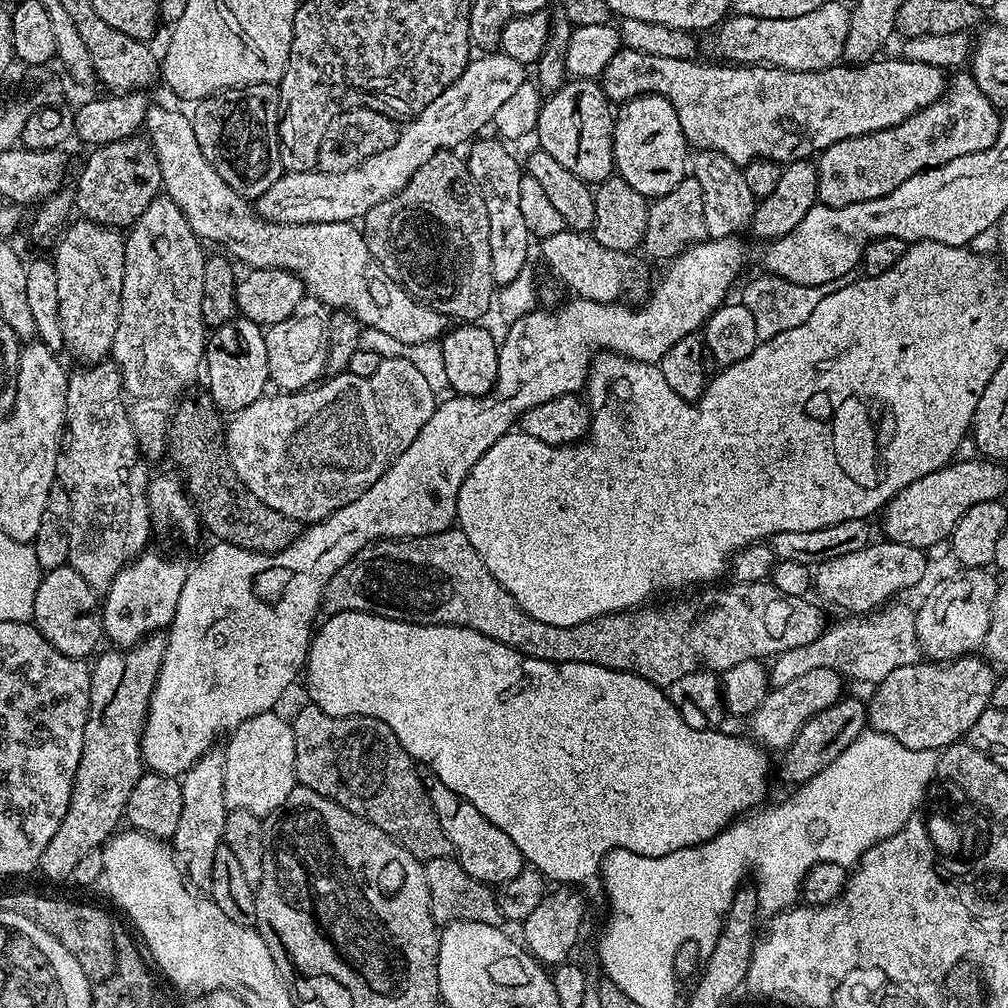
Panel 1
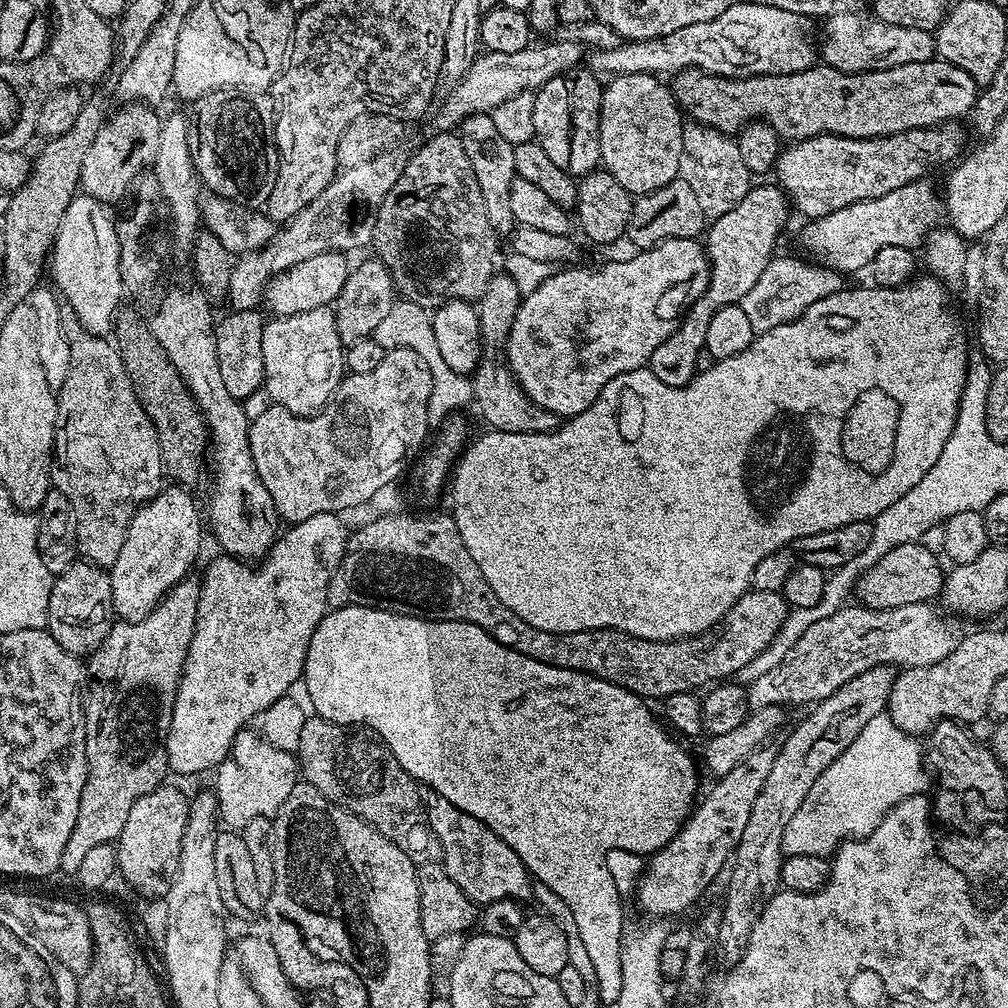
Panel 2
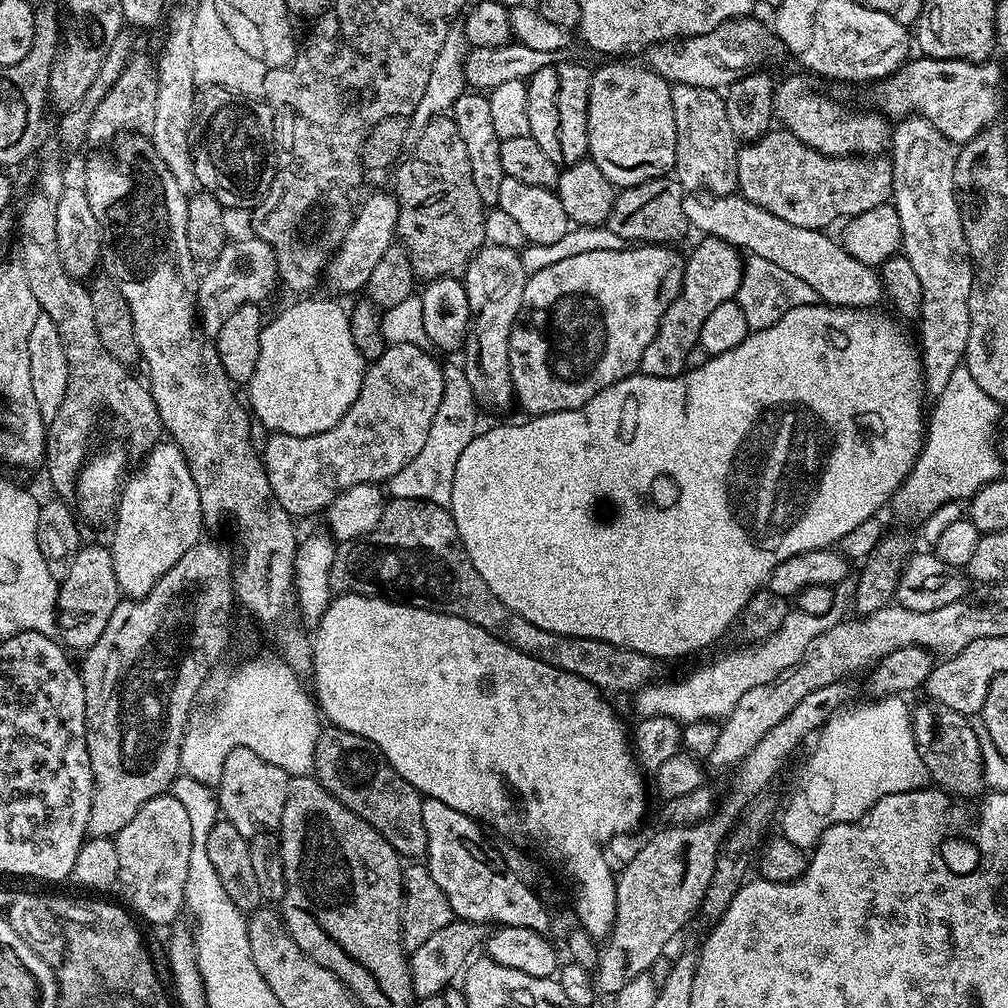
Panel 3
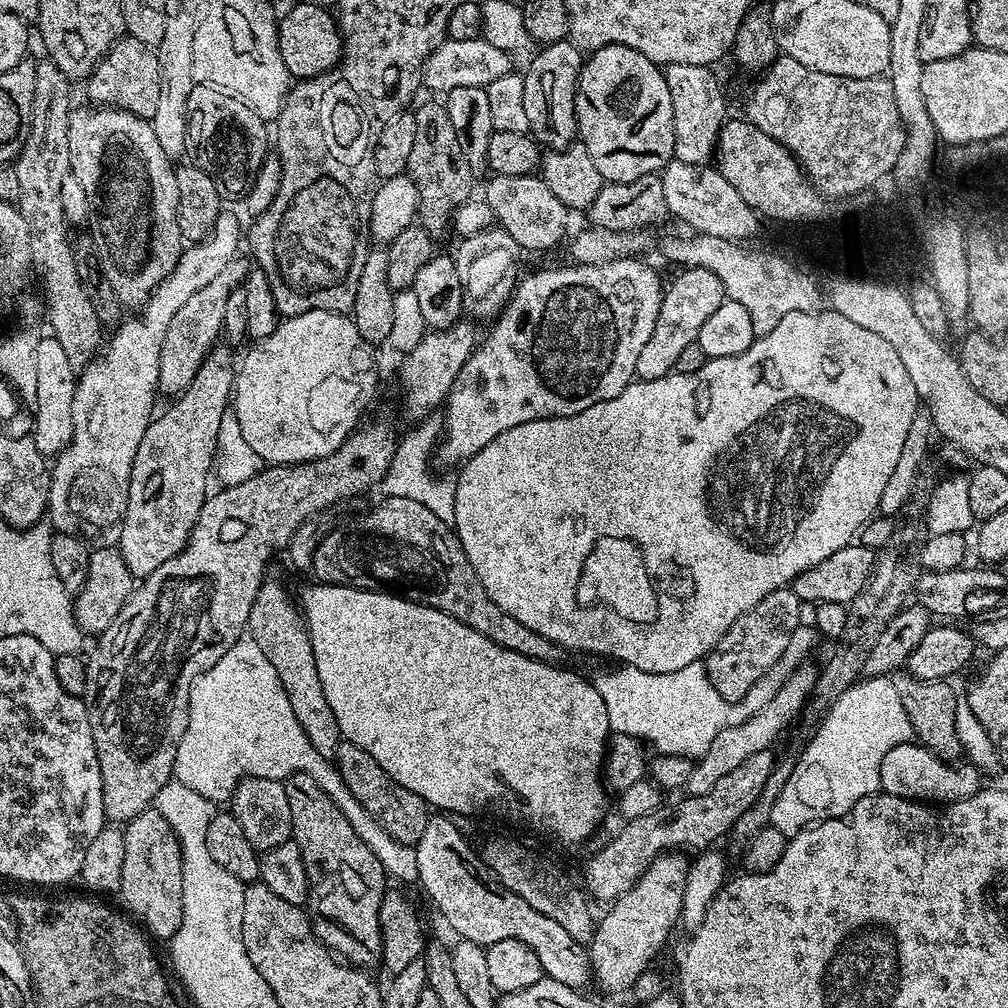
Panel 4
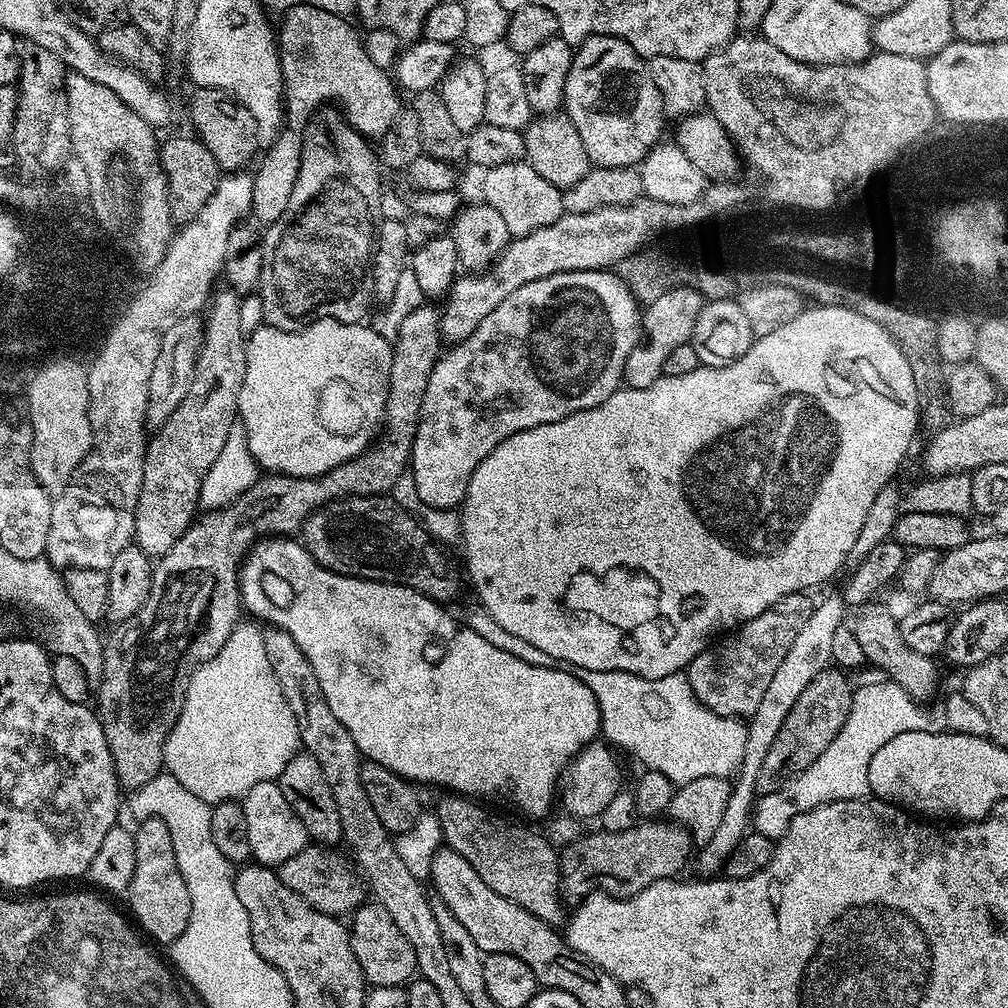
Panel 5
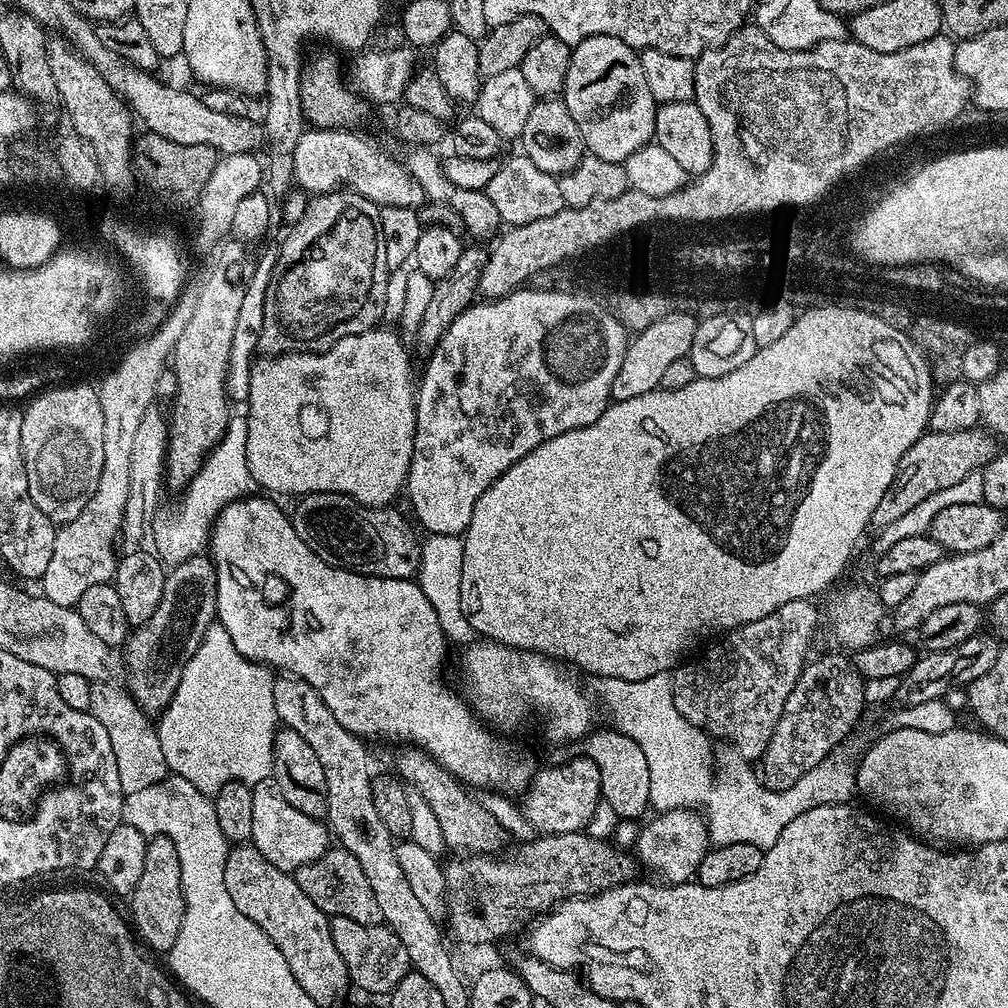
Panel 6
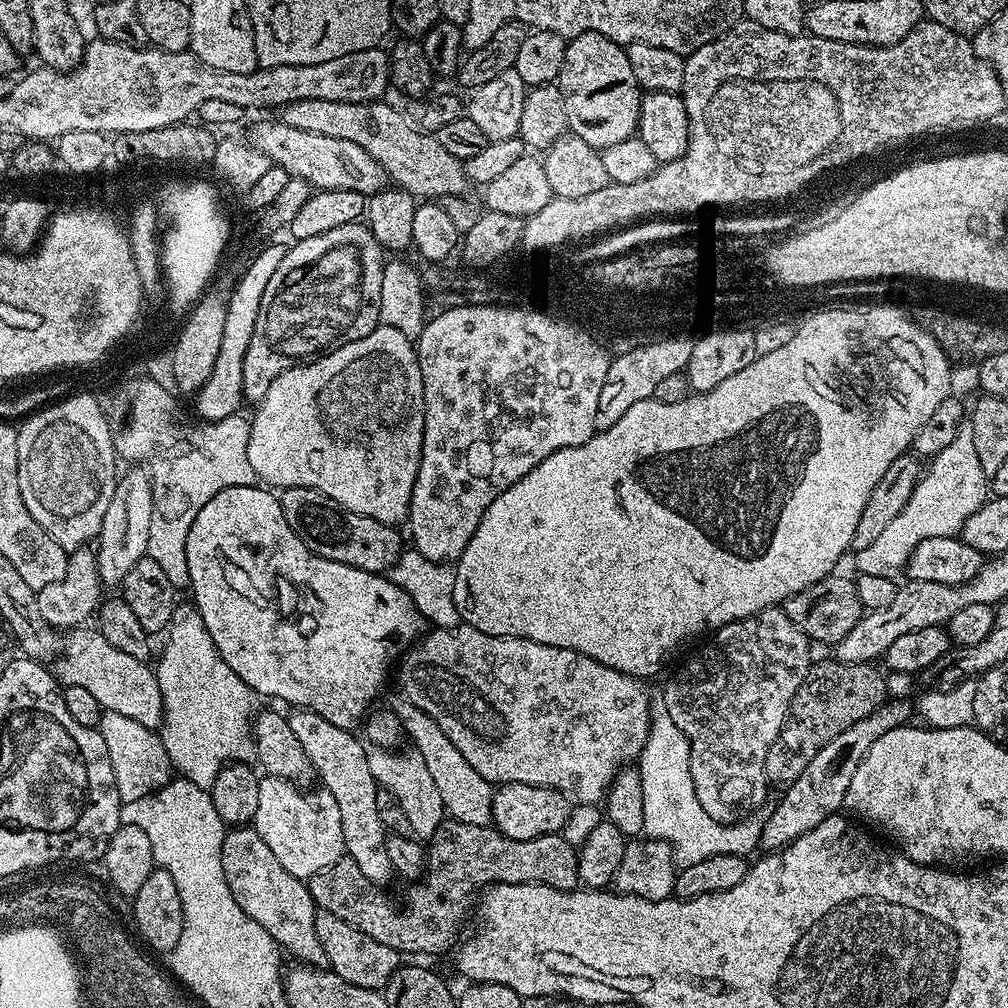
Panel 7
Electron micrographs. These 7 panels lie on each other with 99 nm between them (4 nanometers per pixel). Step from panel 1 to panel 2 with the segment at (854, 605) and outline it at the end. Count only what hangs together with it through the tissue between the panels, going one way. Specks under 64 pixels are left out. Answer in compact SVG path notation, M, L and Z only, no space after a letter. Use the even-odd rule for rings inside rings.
M919 542L894 547L882 560L862 574L854 596L865 608L897 608L911 604L927 604L935 601L944 590L945 569L940 569L941 557L926 550Z

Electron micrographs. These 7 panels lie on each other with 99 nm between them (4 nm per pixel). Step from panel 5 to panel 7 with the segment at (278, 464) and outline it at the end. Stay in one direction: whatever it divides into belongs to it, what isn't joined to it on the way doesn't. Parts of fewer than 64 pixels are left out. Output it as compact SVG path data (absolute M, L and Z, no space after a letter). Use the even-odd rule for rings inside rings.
M377 326L370 334L366 334L366 338L358 338L349 344L343 344L340 348L335 348L332 352L326 352L317 355L315 358L301 362L295 368L286 370L282 374L278 374L270 382L270 390L266 390L263 400L259 401L256 416L251 417L252 429L250 430L250 442L248 443L248 453L250 454L250 466L254 466L254 474L257 481L263 482L269 489L283 490L285 488L313 488L322 494L326 494L330 498L334 498L334 502L338 502L346 510L357 512L358 514L366 514L366 518L374 518L383 524L399 525L399 520L403 521L408 515L408 503L412 501L412 491L414 490L414 482L418 474L418 466L420 465L420 455L422 454L422 434L424 433L424 387L422 386L422 370L420 363L416 357L416 346L411 339L405 334L399 333L398 330Z

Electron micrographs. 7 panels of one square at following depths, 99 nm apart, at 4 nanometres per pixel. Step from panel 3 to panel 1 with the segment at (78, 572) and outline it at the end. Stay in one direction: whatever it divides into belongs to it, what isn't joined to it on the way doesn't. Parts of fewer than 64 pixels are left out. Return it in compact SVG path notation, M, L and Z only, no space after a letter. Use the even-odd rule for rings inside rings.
M50 568L41 575L38 594L34 596L32 620L34 627L67 656L88 658L101 647L100 640L104 636L101 597L73 568Z

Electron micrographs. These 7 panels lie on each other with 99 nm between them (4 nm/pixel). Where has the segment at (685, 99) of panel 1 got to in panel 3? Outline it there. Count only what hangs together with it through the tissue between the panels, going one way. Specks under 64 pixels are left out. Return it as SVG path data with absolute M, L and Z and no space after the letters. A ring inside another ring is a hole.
M921 55L919 59L909 59L904 67L879 81L880 93L876 96L875 107L885 117L903 118L913 114L924 116L945 135L945 138L953 142L974 138L974 134L978 134L999 117L996 115L999 114L1000 103L1004 100L1004 76L1000 73L998 65L975 60L931 60L926 55Z

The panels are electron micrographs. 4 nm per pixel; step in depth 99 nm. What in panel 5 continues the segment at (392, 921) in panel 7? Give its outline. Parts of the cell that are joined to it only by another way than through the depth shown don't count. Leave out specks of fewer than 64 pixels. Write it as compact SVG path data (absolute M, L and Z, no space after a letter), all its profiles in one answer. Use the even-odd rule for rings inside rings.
M663 819L644 820L631 828L621 832L606 832L595 830L587 836L581 835L574 844L566 847L559 853L560 861L560 891L572 902L579 902L593 892L607 892L609 896L623 896L625 898L646 890L659 880L670 880L681 875L684 863L689 863L694 852L692 837L688 835L687 828L680 827L675 822L663 824ZM309 846L294 854L294 858L286 858L286 862L279 864L278 873L280 881L290 886L290 890L294 890L294 894L298 894L310 906L314 906L314 910L340 918L343 917L343 912L355 912L366 900L365 881L354 867L353 861L349 857L348 860L339 856L336 850Z

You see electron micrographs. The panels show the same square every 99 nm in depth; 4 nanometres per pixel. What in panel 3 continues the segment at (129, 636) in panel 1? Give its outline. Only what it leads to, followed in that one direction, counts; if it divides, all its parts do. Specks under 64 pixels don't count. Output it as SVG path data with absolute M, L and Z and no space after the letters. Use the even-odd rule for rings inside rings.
M158 442L143 457L144 465L136 473L129 475L123 481L120 490L120 499L116 506L114 525L110 547L114 562L114 578L118 578L118 586L125 597L140 600L190 550L195 544L201 543L204 519L198 502L198 486L194 486L194 478L190 474L190 466L184 457L184 451L174 442Z

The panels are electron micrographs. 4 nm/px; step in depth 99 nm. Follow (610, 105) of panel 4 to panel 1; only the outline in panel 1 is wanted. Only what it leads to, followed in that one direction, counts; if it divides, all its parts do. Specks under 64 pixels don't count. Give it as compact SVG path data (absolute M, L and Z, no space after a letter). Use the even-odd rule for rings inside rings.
M655 94L635 96L619 105L614 119L615 175L634 186L645 198L670 194L690 168L690 145L672 103Z

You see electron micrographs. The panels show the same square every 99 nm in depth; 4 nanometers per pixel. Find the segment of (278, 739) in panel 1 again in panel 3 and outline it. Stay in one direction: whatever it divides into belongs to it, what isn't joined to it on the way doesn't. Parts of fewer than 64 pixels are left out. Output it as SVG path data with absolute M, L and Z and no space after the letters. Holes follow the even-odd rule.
M235 748L226 754L222 778L218 785L219 811L223 819L236 827L238 834L249 838L261 830L279 829L282 810L286 810L289 777L286 770L258 758L254 750Z

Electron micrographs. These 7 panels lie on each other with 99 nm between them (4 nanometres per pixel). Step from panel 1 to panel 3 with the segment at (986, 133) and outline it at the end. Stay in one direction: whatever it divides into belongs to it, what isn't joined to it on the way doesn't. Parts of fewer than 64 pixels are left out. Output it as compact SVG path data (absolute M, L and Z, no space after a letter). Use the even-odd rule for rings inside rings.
M769 130L738 151L739 195L778 214L794 226L831 229L835 220L847 221L892 200L892 161L887 155L827 156L802 143L787 130Z

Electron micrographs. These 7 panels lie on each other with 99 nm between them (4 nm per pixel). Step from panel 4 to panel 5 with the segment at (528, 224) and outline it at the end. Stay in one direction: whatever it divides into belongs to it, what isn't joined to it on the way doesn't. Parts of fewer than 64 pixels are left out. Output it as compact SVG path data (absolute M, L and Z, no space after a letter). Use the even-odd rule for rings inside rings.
M526 162L494 166L487 169L483 176L484 181L480 184L484 191L483 203L498 210L498 214L506 222L509 237L534 234L536 230L558 222L558 218L565 215L563 191L550 186L550 182L546 182L546 178L542 178L542 174L538 174L538 170L534 170L534 166Z

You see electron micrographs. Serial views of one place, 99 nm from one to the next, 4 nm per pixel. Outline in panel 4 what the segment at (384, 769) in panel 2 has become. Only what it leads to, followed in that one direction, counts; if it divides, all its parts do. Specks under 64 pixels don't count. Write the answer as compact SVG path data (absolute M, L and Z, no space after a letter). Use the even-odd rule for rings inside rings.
M341 742L336 747L334 763L338 774L342 774L342 782L346 782L346 790L350 790L350 794L354 794L358 802L362 802L363 808L370 813L370 818L374 818L374 822L378 822L378 826L382 826L386 834L398 838L398 842L415 846L426 830L430 815L427 802L418 798L414 790L398 786L398 782L394 782L394 778L390 778L390 774L386 774L386 770L382 770L382 766L378 766L378 762L374 762L374 758L370 758L370 754L362 750L362 746Z

